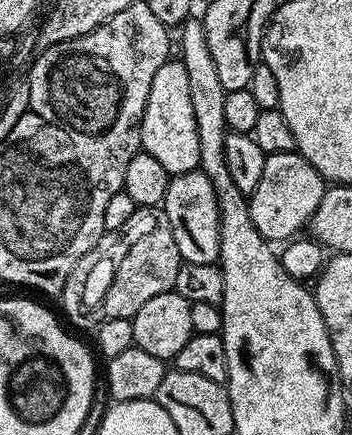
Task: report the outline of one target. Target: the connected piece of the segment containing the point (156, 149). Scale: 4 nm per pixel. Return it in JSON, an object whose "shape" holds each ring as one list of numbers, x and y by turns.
{"shape":[[170,58,169,62,159,65,159,73,155,73,155,81,151,81,151,93,147,97,147,109,141,118,141,150,151,153,151,157,155,157,155,161,159,161,159,165,163,165,163,169,167,169,170,176,182,175,188,171,196,171,200,168,199,161,199,133,195,129,195,112,191,109,191,92,189,83,187,82,187,69,183,69,180,58]]}

